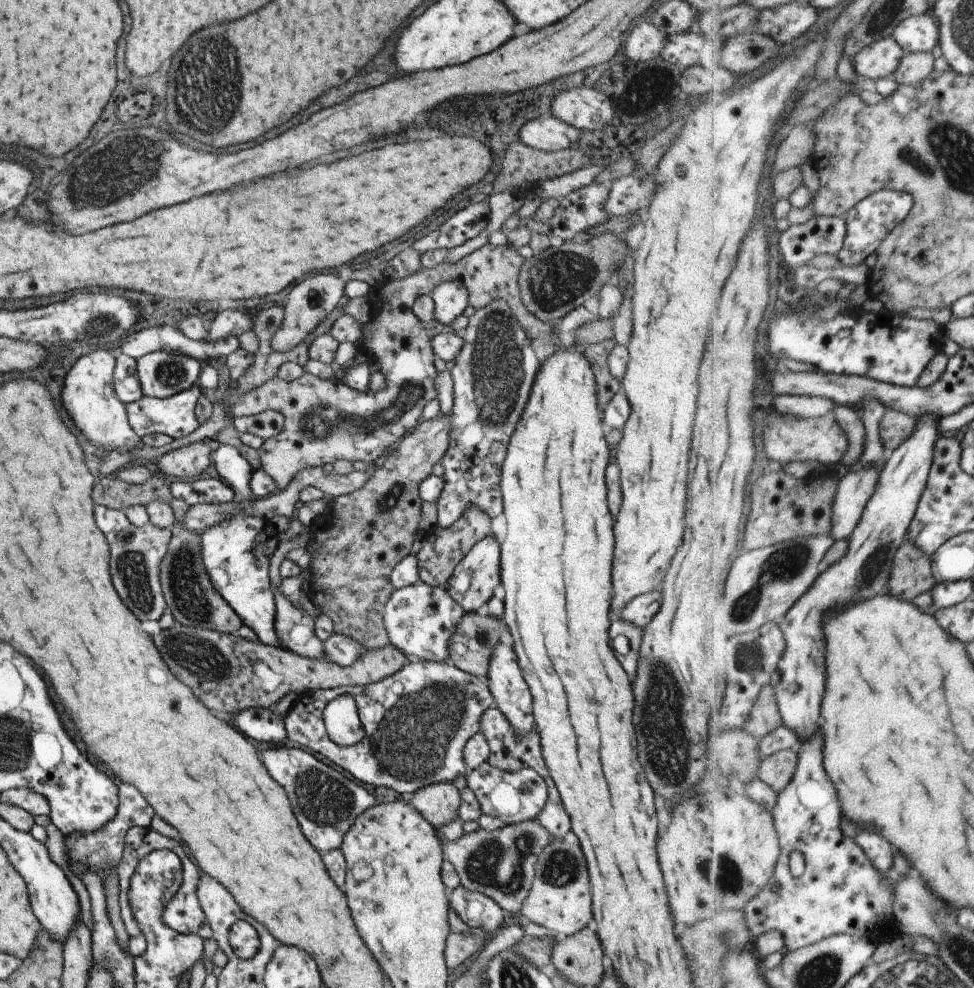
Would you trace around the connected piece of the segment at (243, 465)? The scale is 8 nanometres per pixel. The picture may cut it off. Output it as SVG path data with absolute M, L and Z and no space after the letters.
M215 443L211 460L214 461L214 468L218 469L221 481L235 490L237 495L234 501L256 499L249 487L254 469L240 455L237 448L231 445Z

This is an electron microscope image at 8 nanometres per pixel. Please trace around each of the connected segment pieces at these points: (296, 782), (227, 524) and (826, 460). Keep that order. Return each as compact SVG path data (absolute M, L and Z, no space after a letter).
M286 746L268 748L262 752L262 762L266 764L270 776L288 792L294 816L298 818L304 836L320 854L340 849L344 835L356 818L377 803L360 784L316 760L316 756L306 750Z
M234 517L226 519L219 525L207 528L200 534L203 563L214 588L218 589L224 600L241 618L243 624L256 633L257 640L260 643L282 648L279 636L275 631L275 594L269 577L269 562L281 541L278 529L269 519Z
M774 409L768 414L769 426L765 429L765 444L768 459L775 459L783 465L788 462L818 460L823 464L840 464L853 446L846 429L838 422L834 412L820 418L804 418L790 421Z

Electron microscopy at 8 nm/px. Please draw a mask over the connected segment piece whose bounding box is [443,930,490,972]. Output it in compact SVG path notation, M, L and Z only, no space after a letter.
M470 930L468 934L453 933L450 931L443 952L445 963L450 972L456 966L464 964L474 952L480 952L489 938L490 935L477 930Z

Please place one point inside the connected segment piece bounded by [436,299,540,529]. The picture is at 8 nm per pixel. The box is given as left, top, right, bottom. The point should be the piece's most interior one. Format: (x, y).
(492, 377)

